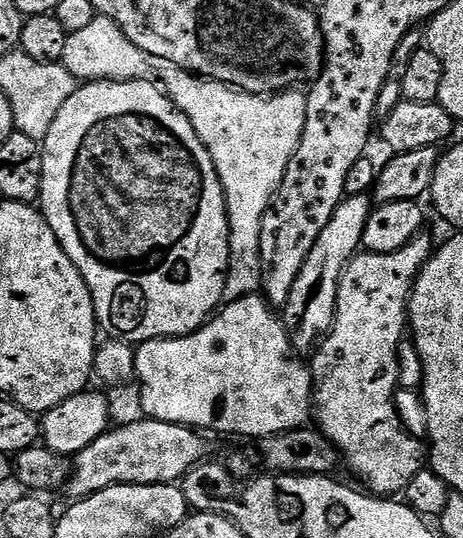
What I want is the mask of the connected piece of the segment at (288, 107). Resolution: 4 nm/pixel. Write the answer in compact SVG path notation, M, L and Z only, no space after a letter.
M96 16L90 26L68 33L62 63L78 82L151 80L162 85L168 97L176 103L176 108L186 114L198 138L202 138L224 187L230 238L224 300L231 302L243 296L257 295L264 282L260 257L262 218L302 138L306 126L307 95L300 90L289 90L265 98L231 88L228 84L219 84L216 80L193 76L174 64L167 64L162 58L138 50L138 46L134 46L134 42L130 42L130 38L126 38L126 34L122 34L122 30L105 16Z

